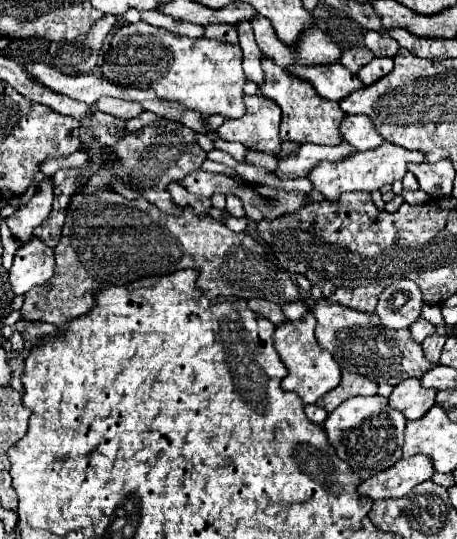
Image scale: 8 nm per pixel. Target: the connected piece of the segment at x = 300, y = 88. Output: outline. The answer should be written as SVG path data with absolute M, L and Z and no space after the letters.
M262 55L262 69L264 69L264 83L260 85L260 93L276 101L282 109L282 125L280 125L280 139L282 141L294 141L294 143L316 143L316 145L340 145L340 121L344 117L344 111L336 101L320 99L320 95L314 91L314 87L286 71L284 67L278 67L272 59Z

